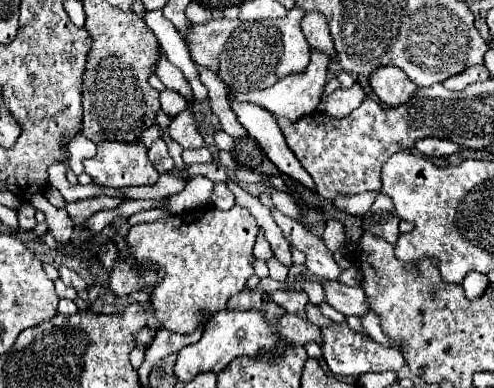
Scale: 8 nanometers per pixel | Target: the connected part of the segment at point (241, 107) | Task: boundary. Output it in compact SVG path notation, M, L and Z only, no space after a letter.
M229 91L229 103L231 103L231 109L235 111L239 123L247 129L247 133L253 139L257 139L261 149L279 167L279 171L289 175L291 179L307 185L309 189L315 189L311 177L299 165L299 159L291 153L291 149L287 149L287 141L283 141L283 133L279 133L279 125L277 125L277 119L273 117L273 113L267 113L259 105L235 101L235 93L231 93L231 91Z

